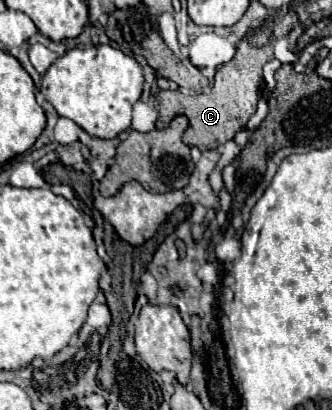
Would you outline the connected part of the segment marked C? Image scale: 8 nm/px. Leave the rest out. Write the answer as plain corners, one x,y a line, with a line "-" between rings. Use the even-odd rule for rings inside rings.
276,36
270,38
268,44
264,44
262,48
252,46
246,38
240,42
236,56
224,64
218,72
216,72
216,82
214,88
210,90
210,94
206,96
186,96
180,92
172,92
166,90
162,92
162,100
160,100
160,116
158,120
164,120
164,128
170,124
170,120
176,114
186,114
190,120
188,130
184,132
184,142
188,146
198,146
200,150
214,150
218,146
222,146
226,140
232,140
234,134
238,132
238,128
244,128
244,124
236,124
238,118
234,118
234,114
244,114
244,116
252,116
256,112
256,104
260,100
260,84
262,84
262,66
274,58
272,46
274,46

